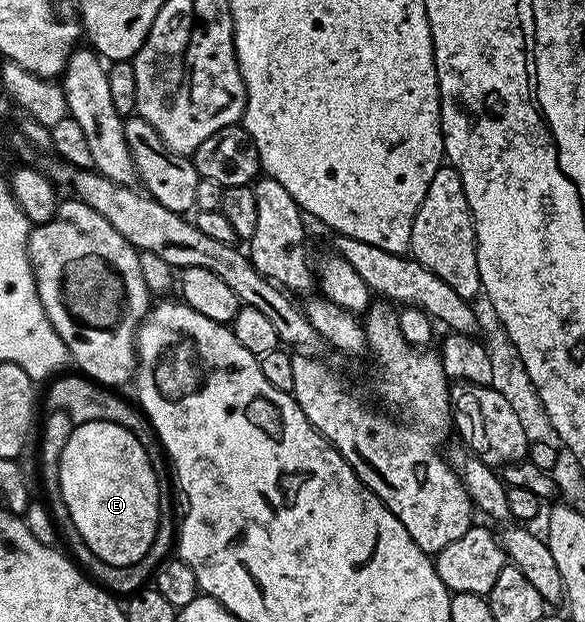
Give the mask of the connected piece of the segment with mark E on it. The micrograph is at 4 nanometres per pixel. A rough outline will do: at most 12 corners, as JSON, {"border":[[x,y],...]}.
{"border":[[116,422],[75,424],[62,504],[106,564],[150,553],[164,492]]}

